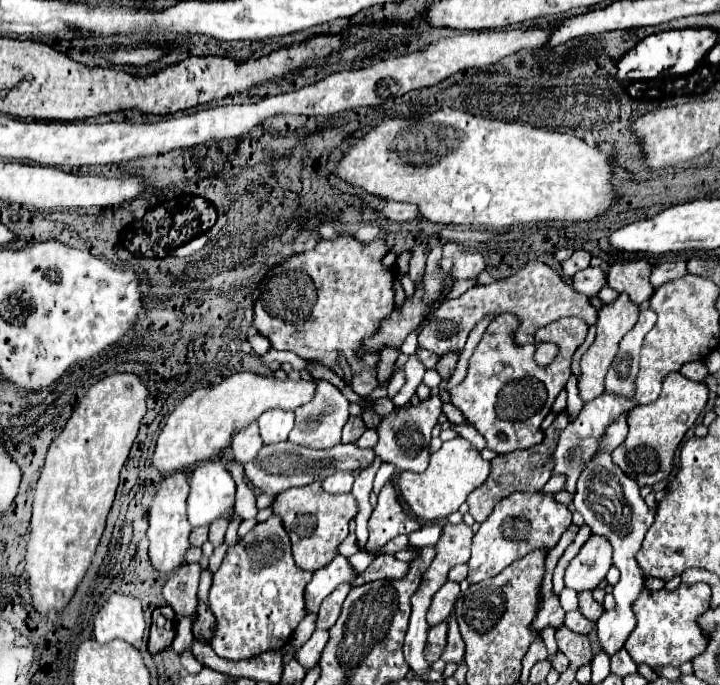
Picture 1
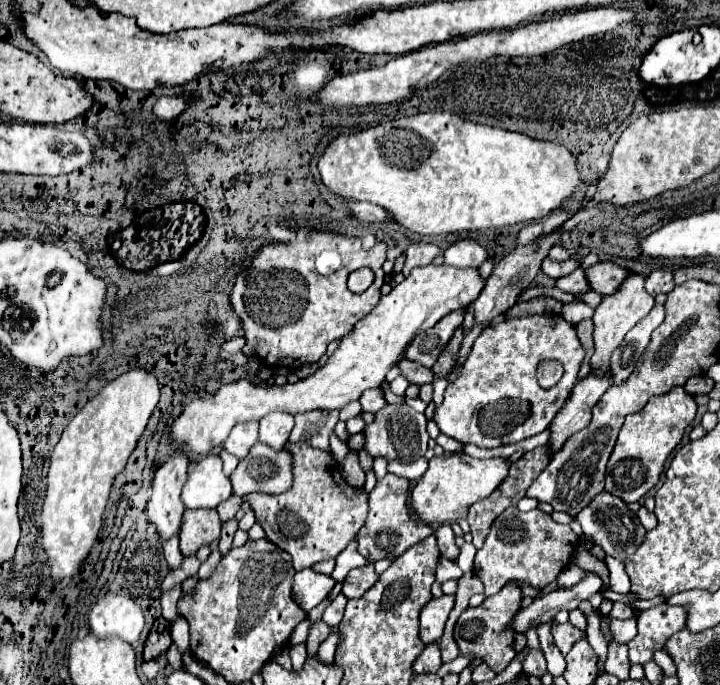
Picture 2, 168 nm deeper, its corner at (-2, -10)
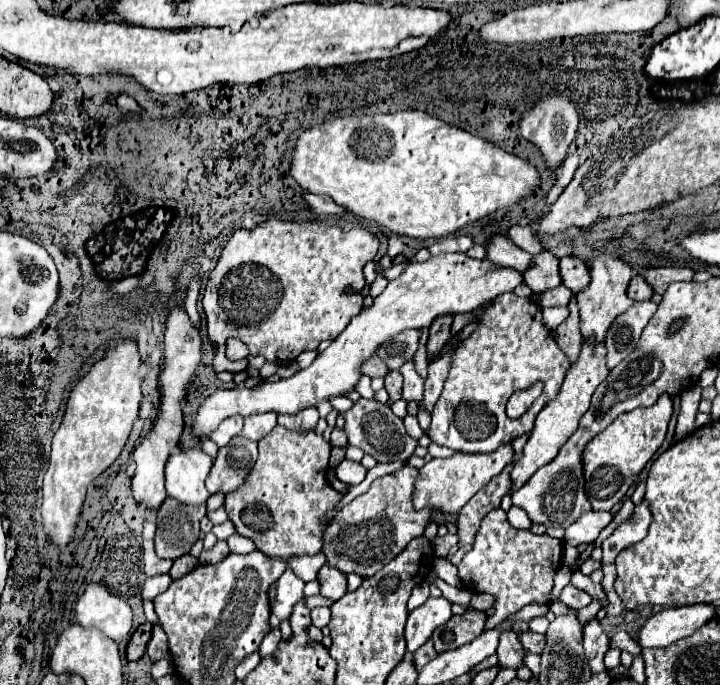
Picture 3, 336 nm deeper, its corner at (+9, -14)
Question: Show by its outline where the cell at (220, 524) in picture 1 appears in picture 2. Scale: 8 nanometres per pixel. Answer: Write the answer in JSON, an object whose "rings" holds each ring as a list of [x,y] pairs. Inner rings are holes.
{"rings":[[[232,495],[224,503],[220,503],[220,507],[216,507],[216,511],[218,511],[218,515],[220,515],[222,521],[228,521],[228,519],[232,519],[236,515],[236,511],[240,509],[240,505],[242,505],[242,497]]]}

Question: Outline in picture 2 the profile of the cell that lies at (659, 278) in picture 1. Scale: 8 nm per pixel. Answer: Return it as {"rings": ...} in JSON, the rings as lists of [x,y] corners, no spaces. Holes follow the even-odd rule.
{"rings":[[[652,271],[648,277],[646,277],[646,291],[656,297],[660,293],[670,293],[674,289],[674,281],[672,281],[672,273],[670,271]]]}

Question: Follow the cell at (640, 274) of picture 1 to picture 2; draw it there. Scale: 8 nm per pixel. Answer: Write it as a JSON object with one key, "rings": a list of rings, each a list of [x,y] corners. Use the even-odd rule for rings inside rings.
{"rings":[[[598,261],[596,265],[584,269],[584,275],[592,291],[600,295],[612,295],[620,287],[620,283],[626,279],[628,271],[614,265],[612,261]]]}

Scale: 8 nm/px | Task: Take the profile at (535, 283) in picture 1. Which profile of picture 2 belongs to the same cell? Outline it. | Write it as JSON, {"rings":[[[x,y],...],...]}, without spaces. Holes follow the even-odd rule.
{"rings":[[[464,309],[448,313],[432,329],[416,335],[416,339],[412,339],[412,343],[408,343],[408,347],[404,351],[404,357],[412,359],[412,361],[416,361],[424,367],[432,367],[434,361],[438,359],[440,351],[446,347],[446,343],[454,335],[456,327],[462,325],[462,321],[464,321]]]}

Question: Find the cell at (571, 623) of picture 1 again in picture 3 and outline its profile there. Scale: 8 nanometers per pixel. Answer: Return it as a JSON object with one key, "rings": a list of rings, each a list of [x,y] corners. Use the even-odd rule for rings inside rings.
{"rings":[[[527,631],[527,633],[521,633],[519,635],[523,647],[527,653],[537,653],[541,655],[543,649],[545,649],[545,643],[547,643],[547,637],[545,635],[539,635],[539,633],[533,633],[533,631]]]}

